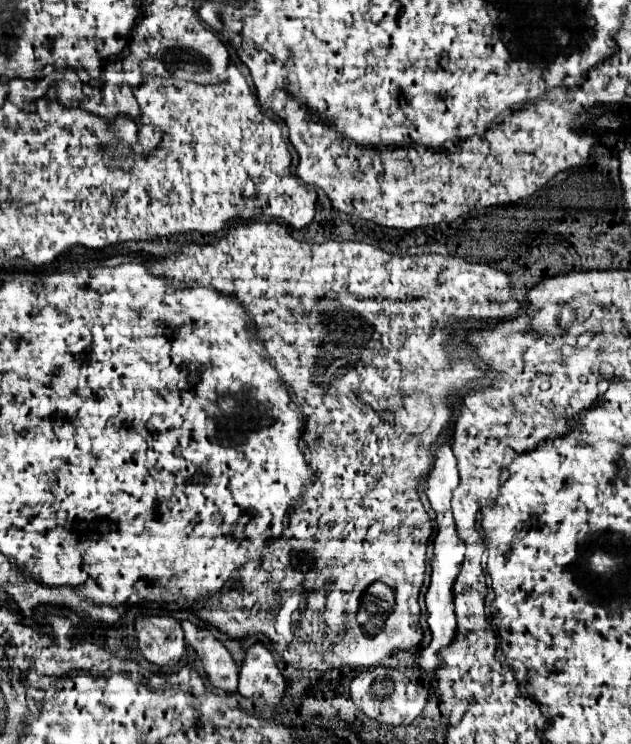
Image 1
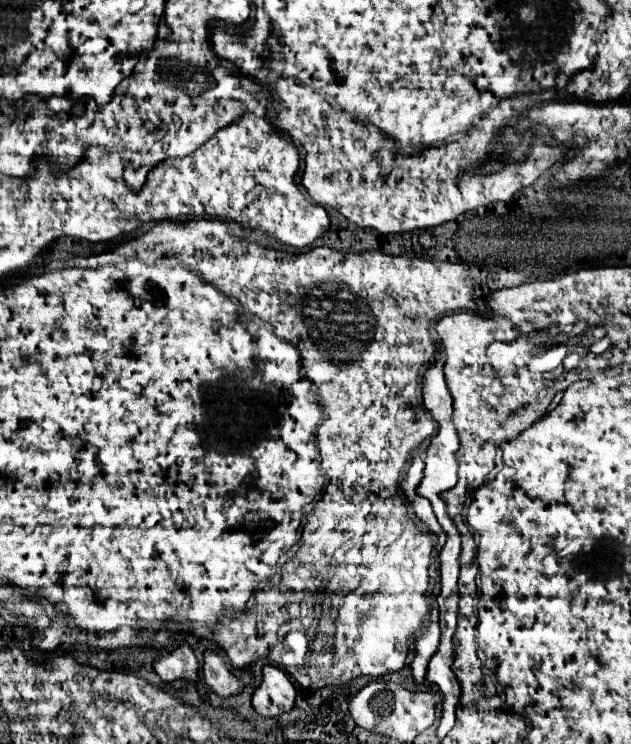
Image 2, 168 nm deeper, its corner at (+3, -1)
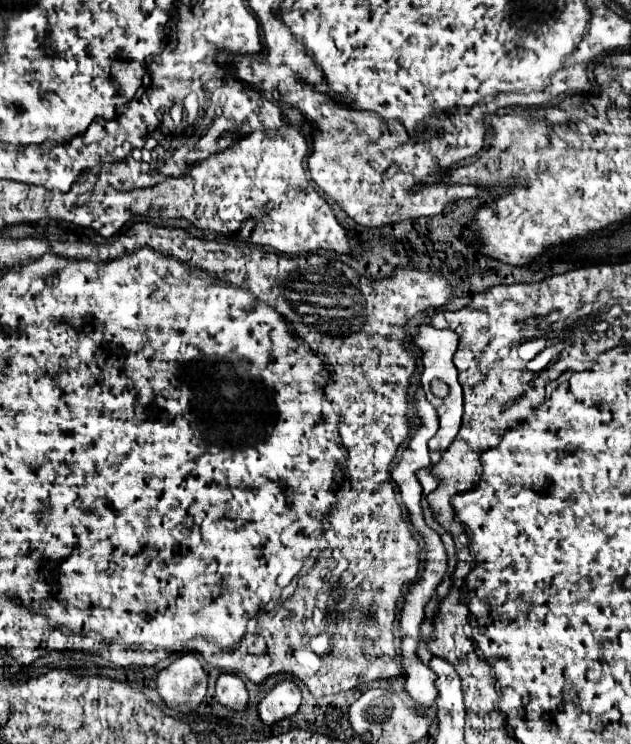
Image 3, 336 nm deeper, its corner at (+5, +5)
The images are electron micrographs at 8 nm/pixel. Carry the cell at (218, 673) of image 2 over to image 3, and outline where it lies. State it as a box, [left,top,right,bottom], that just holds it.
[215,674,249,712]

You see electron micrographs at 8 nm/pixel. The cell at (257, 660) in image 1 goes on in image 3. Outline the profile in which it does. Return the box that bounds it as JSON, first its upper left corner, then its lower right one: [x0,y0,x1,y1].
[259,680,301,726]

